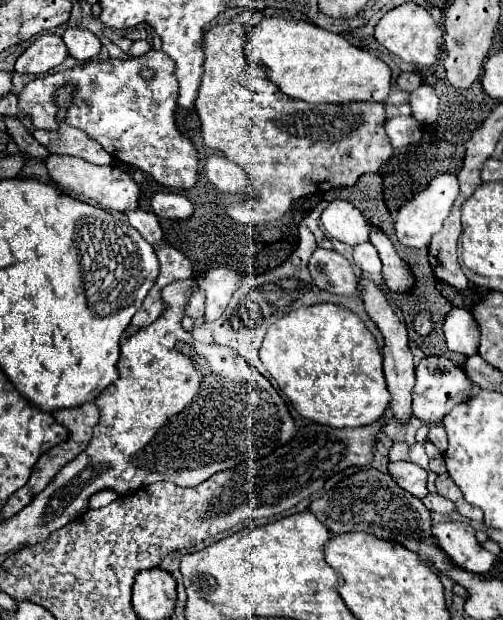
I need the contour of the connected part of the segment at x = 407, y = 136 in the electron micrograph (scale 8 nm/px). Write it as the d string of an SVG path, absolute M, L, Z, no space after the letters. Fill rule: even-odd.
M395 116L387 120L387 136L393 150L405 154L413 144L421 142L423 130L413 116Z

